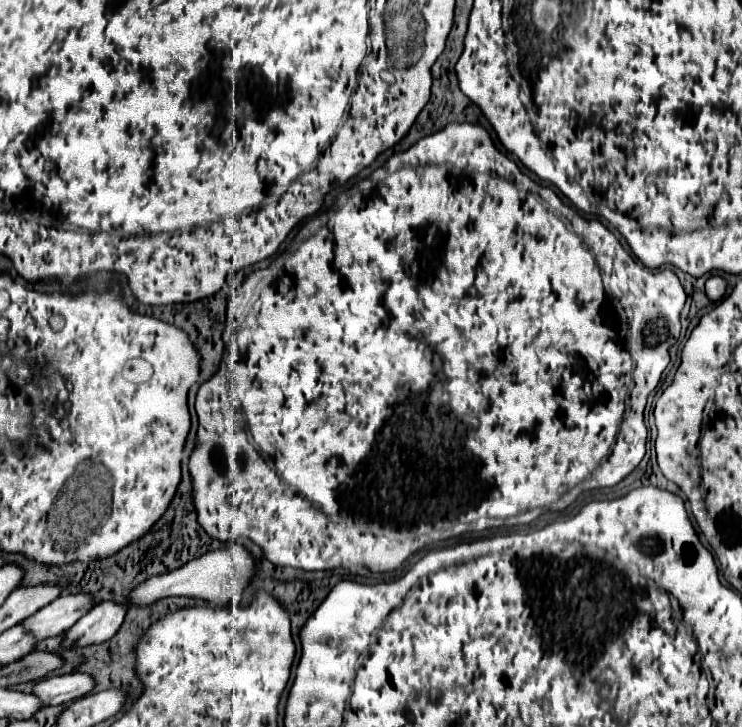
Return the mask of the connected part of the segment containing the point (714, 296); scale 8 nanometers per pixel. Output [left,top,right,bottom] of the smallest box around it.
[705,276,725,302]

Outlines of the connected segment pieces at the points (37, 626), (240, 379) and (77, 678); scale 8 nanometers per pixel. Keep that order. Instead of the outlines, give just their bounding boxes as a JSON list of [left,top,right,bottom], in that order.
[[19,594,95,642],[189,124,685,574],[31,674,95,706]]

